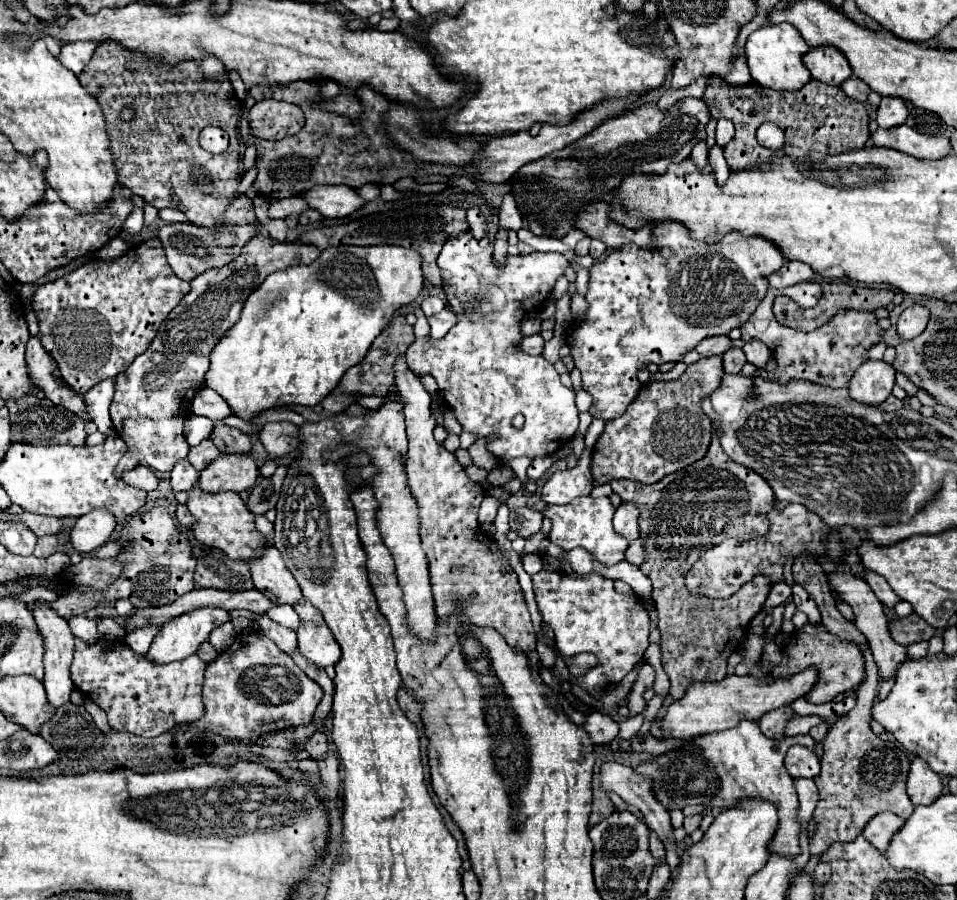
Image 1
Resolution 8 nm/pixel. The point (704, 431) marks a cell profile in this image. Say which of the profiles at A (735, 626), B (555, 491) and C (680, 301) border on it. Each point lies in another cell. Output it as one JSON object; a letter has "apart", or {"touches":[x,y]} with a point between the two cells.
{"A":{"touches":[669,473]},"B":{"touches":[590,469]},"C":{"touches":[627,407]}}

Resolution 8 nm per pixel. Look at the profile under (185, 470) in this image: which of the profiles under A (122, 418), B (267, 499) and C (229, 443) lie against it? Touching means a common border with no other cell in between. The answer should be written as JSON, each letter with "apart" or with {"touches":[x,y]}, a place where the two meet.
{"A":{"touches":[176,462]},"B":"apart","C":"apart"}

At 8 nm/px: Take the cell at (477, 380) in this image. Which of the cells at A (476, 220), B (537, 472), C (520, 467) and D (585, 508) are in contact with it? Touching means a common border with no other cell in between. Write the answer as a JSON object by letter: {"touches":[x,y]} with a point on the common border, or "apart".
{"A":{"touches":[473,235]},"B":{"touches":[544,456]},"C":{"touches":[517,457]},"D":"apart"}

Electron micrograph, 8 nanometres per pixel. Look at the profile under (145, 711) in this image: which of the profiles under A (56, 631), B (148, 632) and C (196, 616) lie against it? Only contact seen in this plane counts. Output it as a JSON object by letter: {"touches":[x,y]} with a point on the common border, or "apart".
{"A":{"touches":[71,663]},"B":{"touches":[133,649]},"C":{"touches":[170,662]}}

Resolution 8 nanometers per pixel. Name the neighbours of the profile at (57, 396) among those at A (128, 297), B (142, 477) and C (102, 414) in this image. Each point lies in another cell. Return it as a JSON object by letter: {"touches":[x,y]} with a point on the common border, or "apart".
{"A":{"touches":[58,368]},"B":"apart","C":{"touches":[85,404]}}

